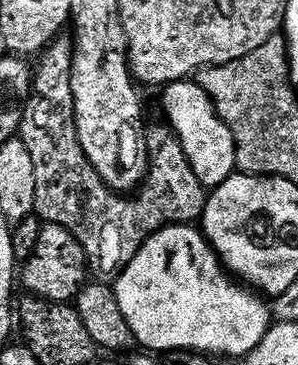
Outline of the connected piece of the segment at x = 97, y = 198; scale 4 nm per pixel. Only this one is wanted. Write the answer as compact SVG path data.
M60 36L42 51L34 71L31 100L23 112L21 137L37 172L35 214L44 223L68 230L87 254L87 265L100 279L111 280L137 256L148 238L166 226L200 221L207 207L208 187L197 180L175 131L160 124L146 131L147 177L138 192L120 196L92 171L81 148L71 91L73 42Z

